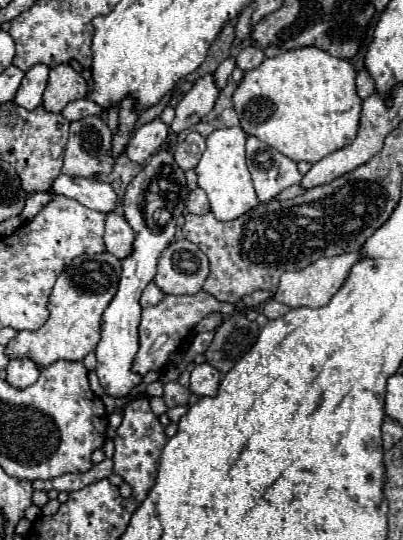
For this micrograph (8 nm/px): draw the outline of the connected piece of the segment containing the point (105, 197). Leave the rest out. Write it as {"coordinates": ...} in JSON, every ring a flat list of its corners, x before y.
{"coordinates":[[59,175,51,187,55,193,71,197,81,205,95,209,99,213,111,213,117,203,117,193,105,181,95,179,77,179,69,175]]}

